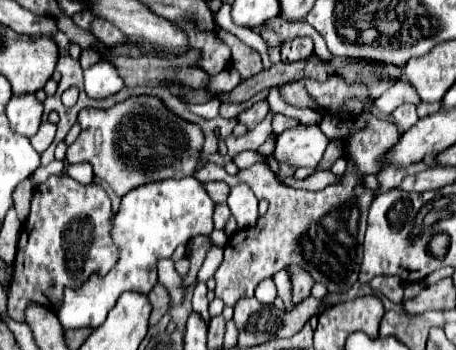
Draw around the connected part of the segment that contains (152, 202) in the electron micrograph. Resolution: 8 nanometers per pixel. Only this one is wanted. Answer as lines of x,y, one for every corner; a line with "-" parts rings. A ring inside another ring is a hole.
193,176
183,178
183,180
161,180
161,182
149,182
143,184
139,188
133,188
129,194
123,196
121,200
121,210
115,214
113,218
113,242
119,246
119,262
115,264
115,268
105,274
105,276
91,276
81,288
65,290
65,298
63,298
63,306
59,310
59,322
63,324
65,330
77,330
77,328
97,328
101,326
101,322
105,322
109,310
115,306
117,298
127,292
141,292
141,294
149,294
153,290
153,286
157,284
157,260
161,258
171,258
171,254
175,252
175,248
179,244
189,242
193,236
199,234
209,234
213,232
213,208
215,202
207,196
203,184
199,180
195,180

